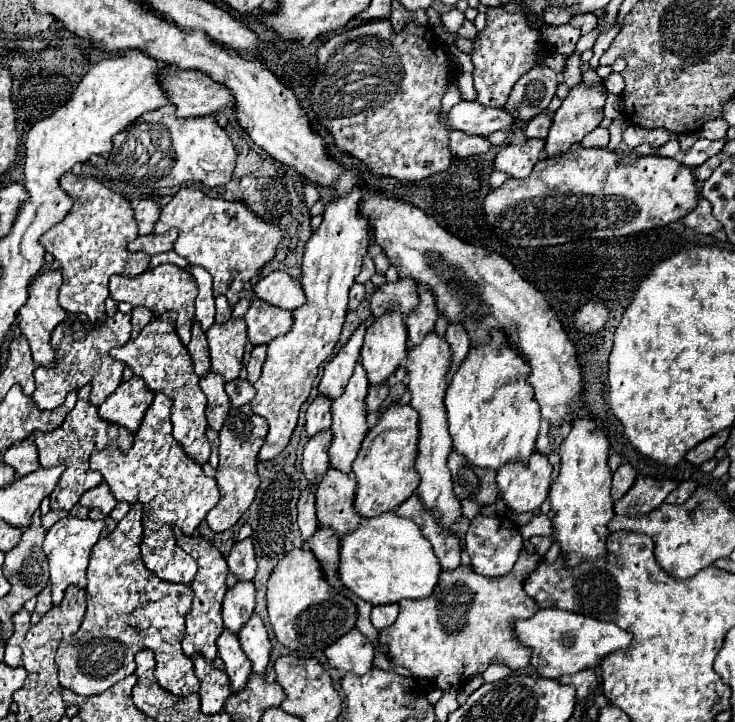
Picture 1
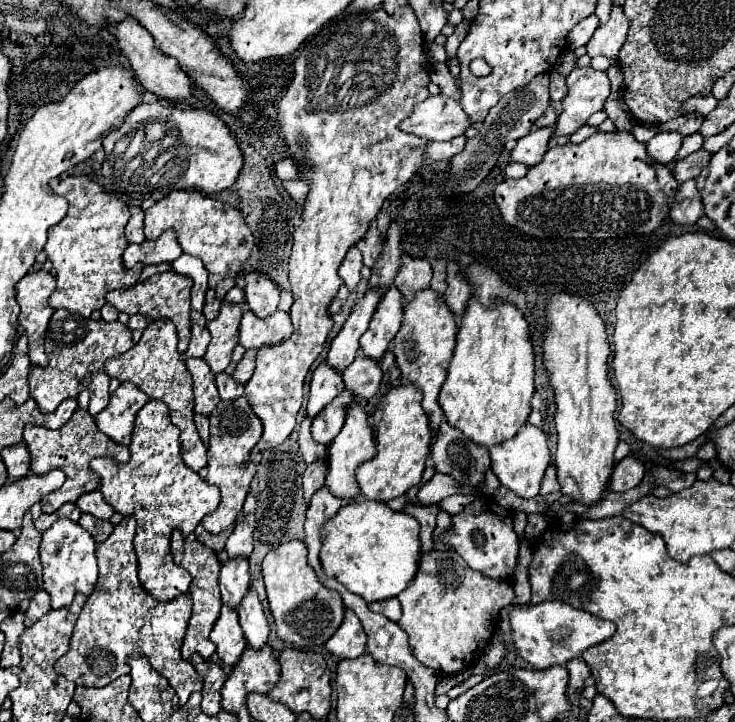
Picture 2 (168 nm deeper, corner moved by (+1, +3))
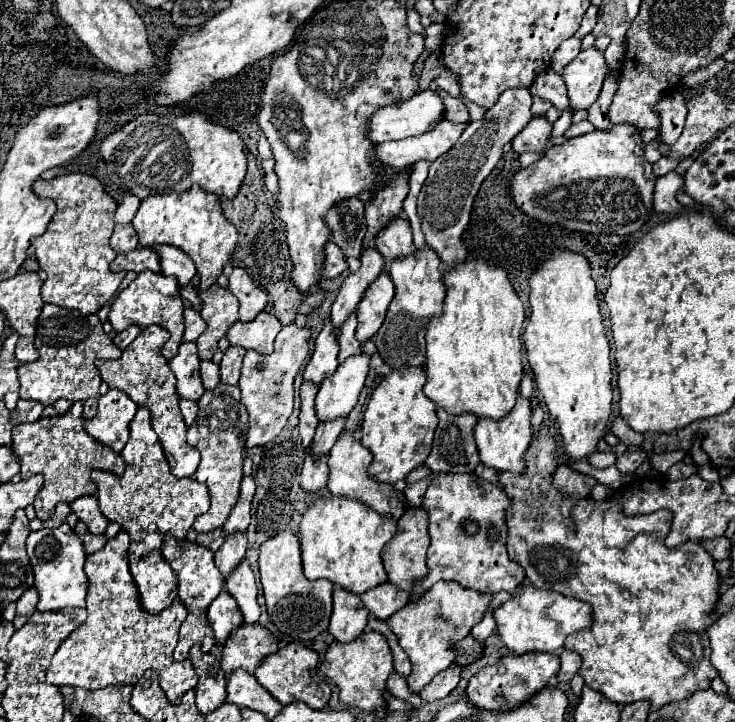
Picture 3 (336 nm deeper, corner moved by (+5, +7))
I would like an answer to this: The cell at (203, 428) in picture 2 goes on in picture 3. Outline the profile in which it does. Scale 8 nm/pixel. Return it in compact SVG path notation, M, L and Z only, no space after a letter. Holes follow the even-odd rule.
M180 399L180 411L182 411L182 415L184 415L184 421L186 421L186 425L190 427L190 425L194 423L196 415L198 415L198 405L196 405L196 401Z

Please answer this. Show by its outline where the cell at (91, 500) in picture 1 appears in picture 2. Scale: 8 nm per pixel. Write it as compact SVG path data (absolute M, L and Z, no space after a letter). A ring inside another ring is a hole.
M96 489L96 491L90 491L90 493L84 493L76 505L80 507L82 513L90 513L98 519L110 519L114 515L114 507L112 505L106 505L106 499L102 497L102 491Z

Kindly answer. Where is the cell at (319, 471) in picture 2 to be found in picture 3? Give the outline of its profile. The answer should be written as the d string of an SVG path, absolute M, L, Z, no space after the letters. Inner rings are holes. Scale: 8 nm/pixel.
M346 417L338 419L338 421L328 421L328 423L320 423L314 435L314 445L312 445L312 453L314 455L322 455L326 451L330 451L334 447L334 443L338 441L342 429L346 425Z

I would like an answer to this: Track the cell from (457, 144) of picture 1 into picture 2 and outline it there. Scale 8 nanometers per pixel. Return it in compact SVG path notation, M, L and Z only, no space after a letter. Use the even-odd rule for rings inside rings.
M454 137L450 141L444 143L430 143L426 147L426 157L432 161L448 161L452 159L456 153L462 153L462 149L466 147L466 137Z

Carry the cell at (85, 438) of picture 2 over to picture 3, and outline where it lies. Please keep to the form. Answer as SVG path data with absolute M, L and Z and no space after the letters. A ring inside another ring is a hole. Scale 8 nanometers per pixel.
M74 403L72 409L60 417L48 417L34 423L22 423L12 429L12 449L20 461L20 475L22 479L30 479L32 475L44 475L44 487L34 501L34 509L38 519L46 521L52 517L54 507L58 501L72 503L76 497L94 495L96 485L90 479L94 469L102 469L114 475L124 473L124 461L118 453L110 447L100 445L84 431L82 419L82 403Z

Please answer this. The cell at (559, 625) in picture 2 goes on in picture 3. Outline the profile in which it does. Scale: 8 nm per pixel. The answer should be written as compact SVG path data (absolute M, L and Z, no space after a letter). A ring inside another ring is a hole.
M520 585L516 591L512 591L512 599L504 601L496 611L496 633L504 641L504 645L520 655L530 651L544 651L544 653L556 653L564 647L564 641L570 633L576 633L590 625L592 609L588 603L566 597L562 593L546 591L546 589L534 589L534 585Z

